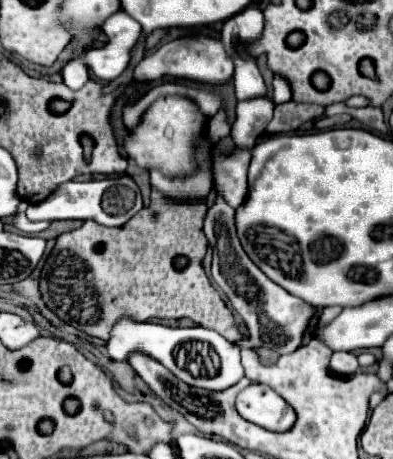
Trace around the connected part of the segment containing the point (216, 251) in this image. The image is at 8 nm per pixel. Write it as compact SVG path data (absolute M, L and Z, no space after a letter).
M219 194L215 204L207 210L203 232L213 248L213 268L211 276L219 288L227 294L233 308L241 314L247 324L249 340L253 346L267 346L279 354L289 354L301 346L303 334L313 316L313 308L301 298L289 294L285 288L269 280L245 254L237 232L235 232L235 208L231 208Z

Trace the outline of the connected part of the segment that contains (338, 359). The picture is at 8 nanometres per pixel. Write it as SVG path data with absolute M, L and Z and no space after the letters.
M333 352L329 364L330 370L339 376L351 376L359 370L355 352Z

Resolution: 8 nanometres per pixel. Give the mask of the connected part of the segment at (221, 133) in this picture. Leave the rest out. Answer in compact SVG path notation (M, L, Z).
M219 110L207 124L207 136L213 144L217 144L221 138L227 138L229 136L229 124L227 124L227 118L225 118L225 112Z

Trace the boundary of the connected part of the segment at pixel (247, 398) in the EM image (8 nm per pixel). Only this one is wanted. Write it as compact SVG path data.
M265 384L247 386L237 396L237 412L245 420L271 432L287 432L297 420L295 410Z

